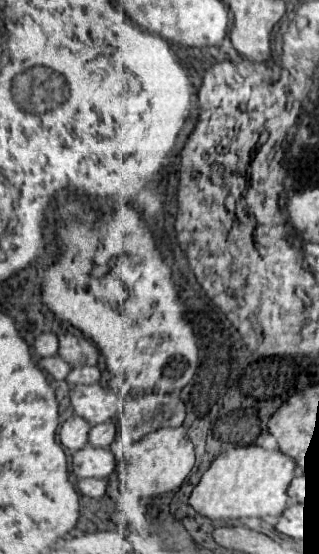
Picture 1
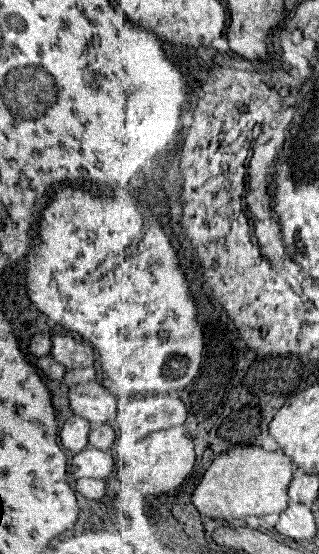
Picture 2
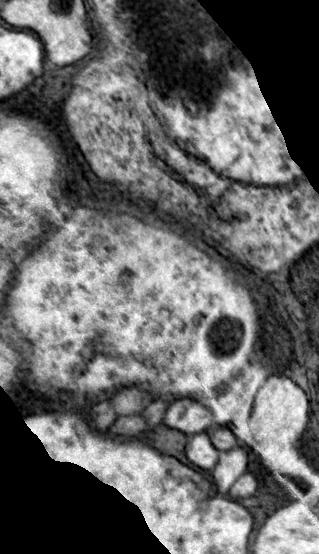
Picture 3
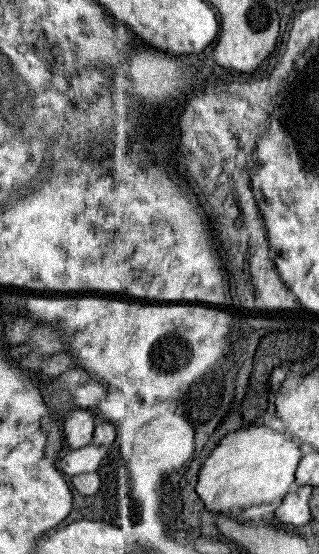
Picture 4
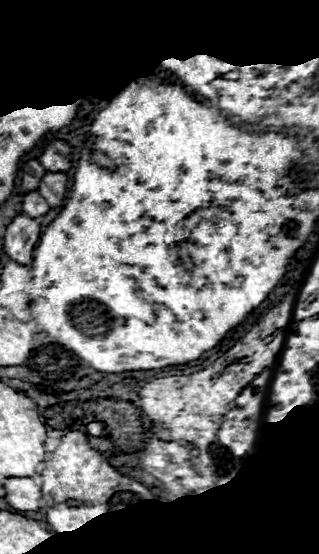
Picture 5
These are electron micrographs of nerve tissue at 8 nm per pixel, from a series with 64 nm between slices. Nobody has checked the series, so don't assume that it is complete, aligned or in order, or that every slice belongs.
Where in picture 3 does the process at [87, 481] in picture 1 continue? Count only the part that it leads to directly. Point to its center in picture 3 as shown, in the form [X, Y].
[247, 485]

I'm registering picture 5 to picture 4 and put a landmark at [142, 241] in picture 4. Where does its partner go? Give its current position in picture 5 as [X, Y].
[215, 250]

